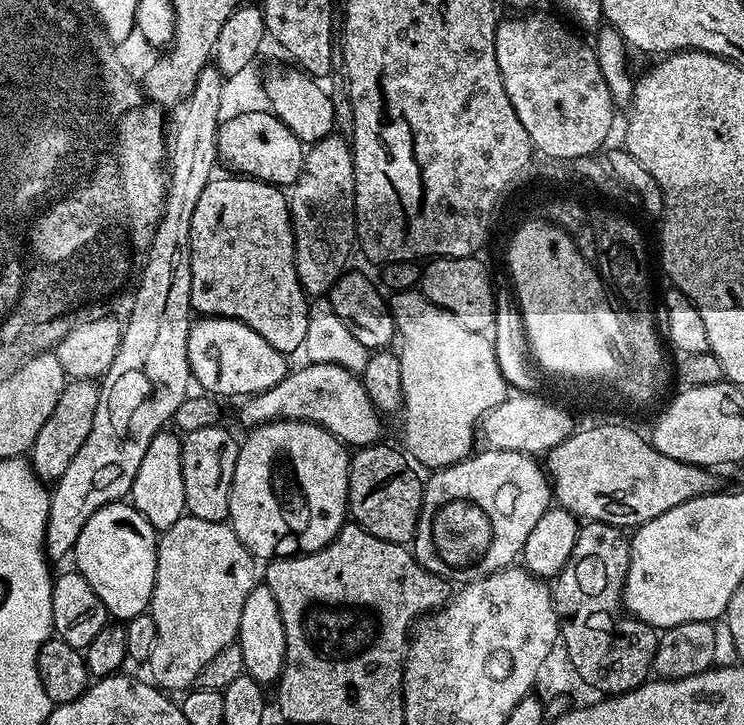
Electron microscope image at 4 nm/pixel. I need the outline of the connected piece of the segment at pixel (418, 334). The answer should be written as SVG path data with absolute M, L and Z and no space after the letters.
M397 292L391 297L390 307L398 329L398 345L400 344L398 355L402 366L404 395L403 447L417 465L425 464L428 470L449 468L473 455L472 443L476 436L478 440L478 425L487 412L494 410L494 406L498 406L509 396L509 381L498 366L493 341L483 332L466 330L466 326L462 326L462 322L458 322L454 314L442 310L437 304L431 304L423 292Z

